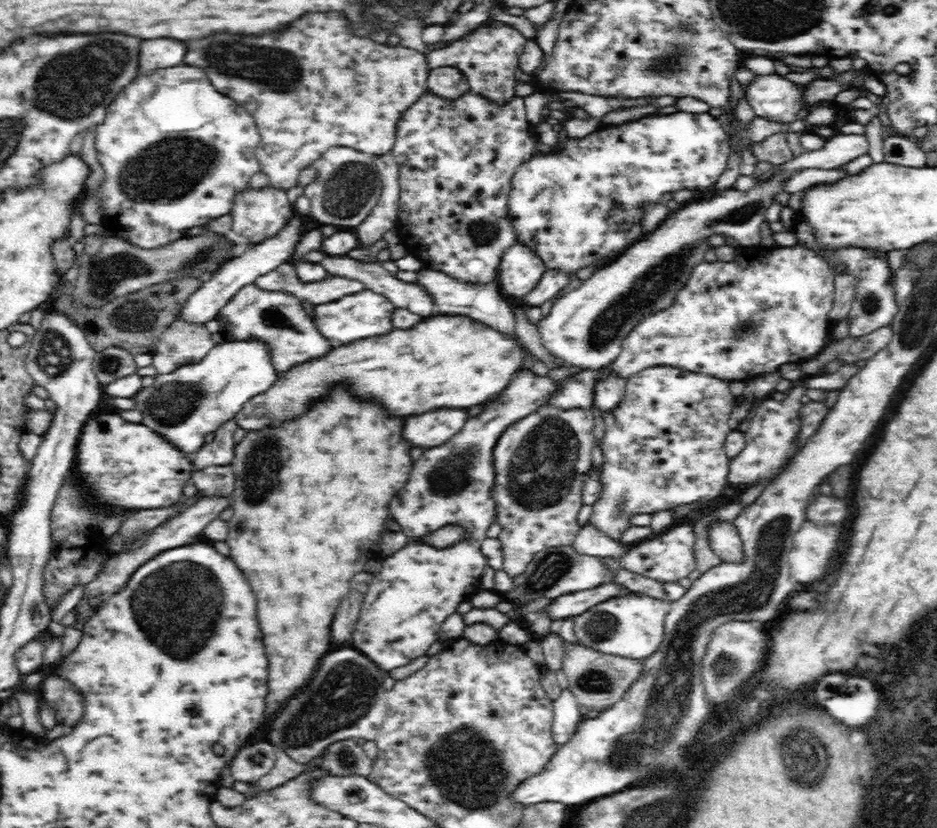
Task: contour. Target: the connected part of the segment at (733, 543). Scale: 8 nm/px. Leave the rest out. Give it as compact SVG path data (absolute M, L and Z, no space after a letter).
M712 520L706 530L710 548L722 561L739 561L742 552L742 539L732 521Z

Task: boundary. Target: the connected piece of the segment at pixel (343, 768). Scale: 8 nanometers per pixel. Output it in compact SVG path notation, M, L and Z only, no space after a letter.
M340 740L340 742L334 742L326 748L322 754L321 770L328 770L330 774L334 776L363 776L368 778L372 775L373 760L368 758L364 753L362 747L354 740Z

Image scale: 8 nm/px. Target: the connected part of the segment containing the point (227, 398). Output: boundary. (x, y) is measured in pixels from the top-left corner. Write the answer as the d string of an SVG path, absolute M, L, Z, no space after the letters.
M222 342L198 364L156 375L154 383L142 388L133 399L142 414L142 424L190 456L206 444L204 438L210 432L216 432L250 397L263 393L275 380L269 350L261 342Z

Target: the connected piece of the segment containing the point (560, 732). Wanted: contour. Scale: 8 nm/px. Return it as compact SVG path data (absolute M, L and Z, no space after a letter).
M562 689L560 697L553 702L552 730L558 744L566 744L576 734L580 722L586 718L580 712L580 702L570 689Z

